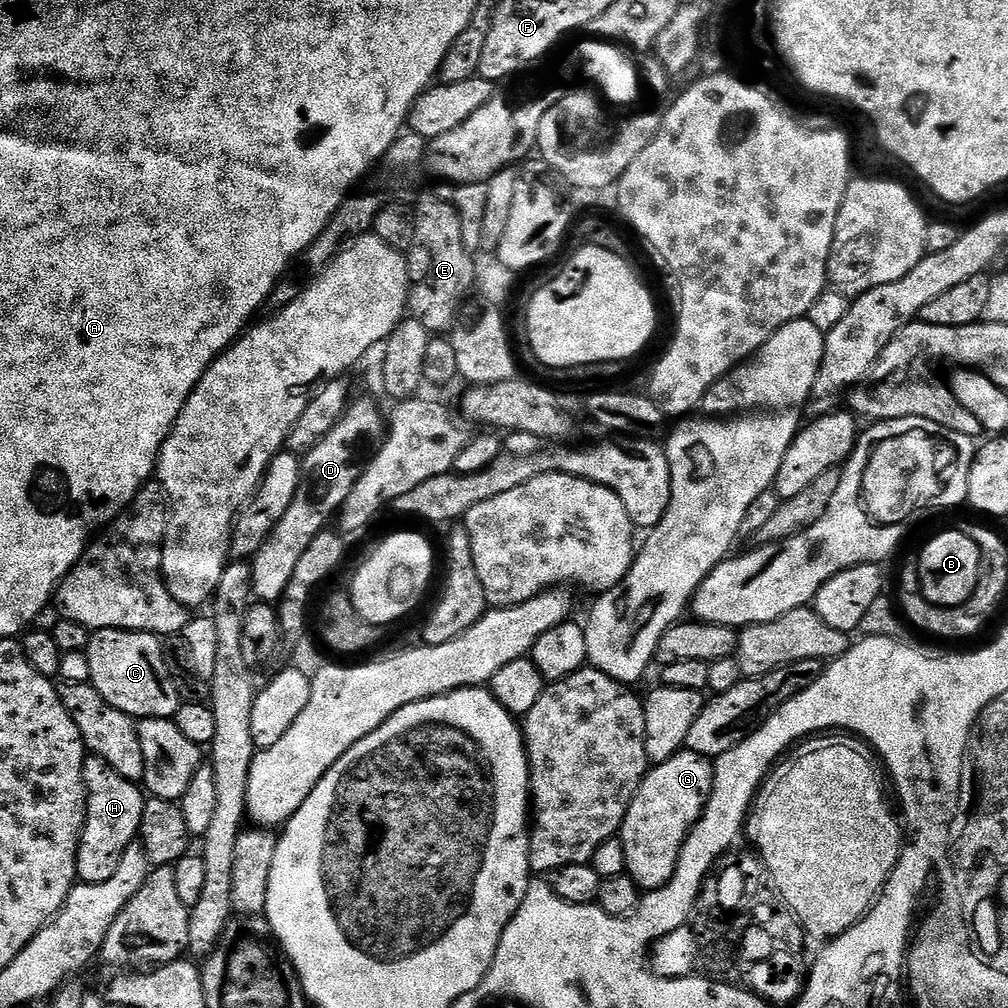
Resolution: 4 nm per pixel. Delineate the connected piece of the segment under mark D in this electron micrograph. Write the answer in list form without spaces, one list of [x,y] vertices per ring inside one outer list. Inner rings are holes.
[[[358,400],[349,403],[348,411],[334,426],[334,430],[330,430],[330,434],[326,434],[326,438],[322,438],[322,442],[318,442],[318,446],[314,446],[314,450],[303,453],[300,481],[298,482],[298,490],[294,494],[294,502],[290,502],[286,514],[282,514],[282,518],[276,523],[274,530],[266,538],[266,542],[262,542],[262,546],[250,560],[252,595],[257,601],[275,605],[284,597],[286,588],[290,586],[290,578],[294,578],[294,570],[298,567],[298,561],[302,559],[302,553],[308,549],[310,542],[314,542],[314,538],[319,532],[325,531],[329,527],[328,519],[331,516],[333,519],[339,513],[341,506],[350,494],[350,490],[354,490],[354,482],[360,477],[362,471],[361,461],[356,461],[356,447],[359,446],[360,439],[367,432],[374,431],[380,424],[380,412],[376,409],[375,402]]]

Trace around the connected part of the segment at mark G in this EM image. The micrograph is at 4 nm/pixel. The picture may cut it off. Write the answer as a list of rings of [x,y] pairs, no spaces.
[[[687,750],[649,767],[644,775],[630,810],[626,810],[618,839],[626,850],[626,874],[645,893],[665,888],[674,878],[684,843],[708,807],[715,777],[716,766],[709,757]]]

